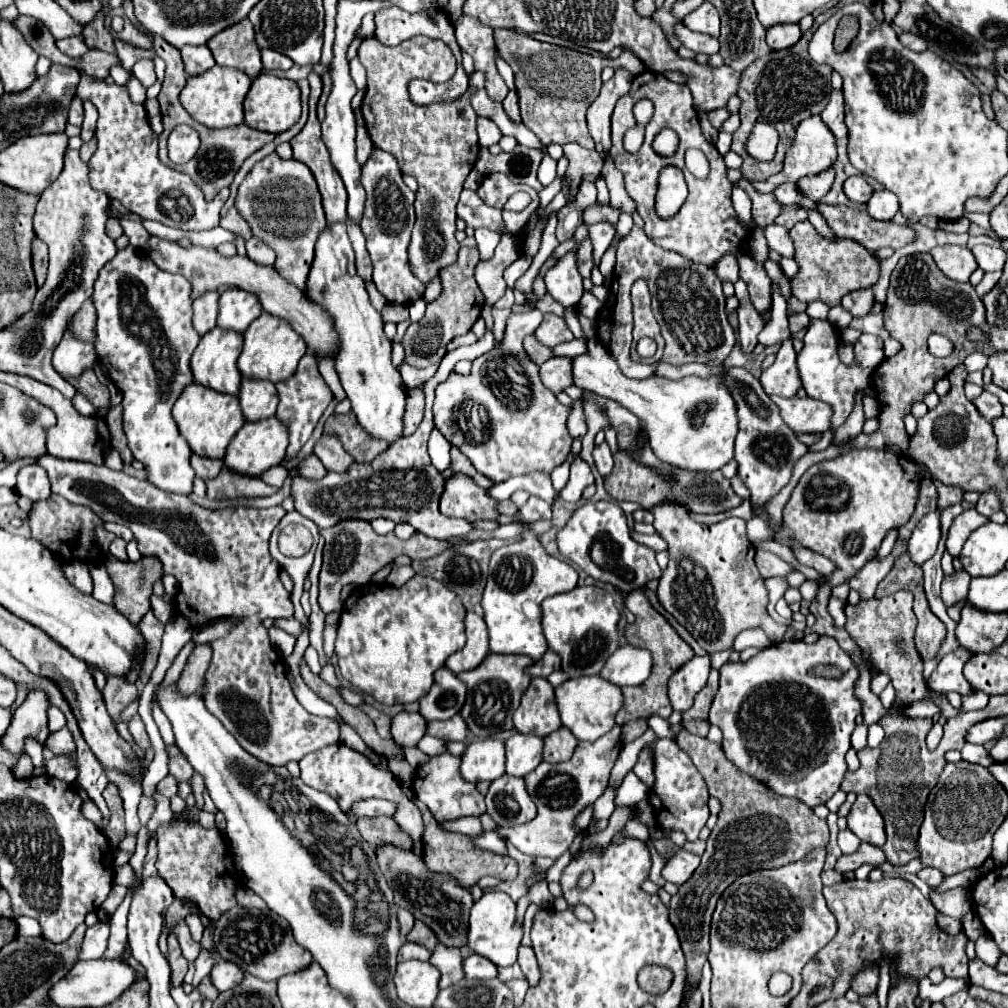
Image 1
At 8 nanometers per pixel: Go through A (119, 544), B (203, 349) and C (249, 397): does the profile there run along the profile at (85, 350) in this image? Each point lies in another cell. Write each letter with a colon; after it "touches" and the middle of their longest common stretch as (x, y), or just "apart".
A: apart
B: apart
C: apart

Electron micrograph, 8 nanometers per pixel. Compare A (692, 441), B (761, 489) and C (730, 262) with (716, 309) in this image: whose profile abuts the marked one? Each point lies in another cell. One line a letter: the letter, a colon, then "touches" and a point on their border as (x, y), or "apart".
A: touches (617, 363)
B: touches (685, 363)
C: touches (717, 274)

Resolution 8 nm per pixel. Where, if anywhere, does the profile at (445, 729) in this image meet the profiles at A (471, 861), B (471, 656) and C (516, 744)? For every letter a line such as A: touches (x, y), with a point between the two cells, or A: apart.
A: apart
B: apart
C: apart

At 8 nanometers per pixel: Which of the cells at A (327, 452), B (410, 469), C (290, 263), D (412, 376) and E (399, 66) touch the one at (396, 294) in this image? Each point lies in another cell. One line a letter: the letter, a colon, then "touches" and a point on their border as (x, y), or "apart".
A: apart
B: apart
C: apart
D: apart
E: touches (409, 243)

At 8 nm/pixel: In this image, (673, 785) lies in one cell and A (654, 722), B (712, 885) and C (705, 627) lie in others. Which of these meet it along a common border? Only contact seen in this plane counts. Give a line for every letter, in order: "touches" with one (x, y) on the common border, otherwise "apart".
A: touches (666, 737)
B: touches (694, 765)
C: apart

